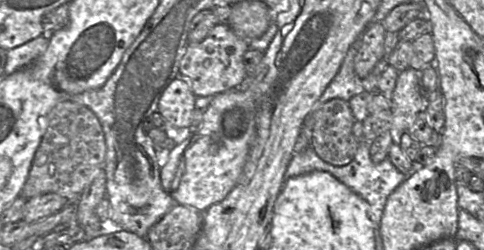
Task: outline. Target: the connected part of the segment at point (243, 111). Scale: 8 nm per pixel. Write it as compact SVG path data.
M231 89L214 96L201 128L177 144L161 169L163 189L178 204L205 212L223 201L238 183L255 130L256 107L251 94Z

